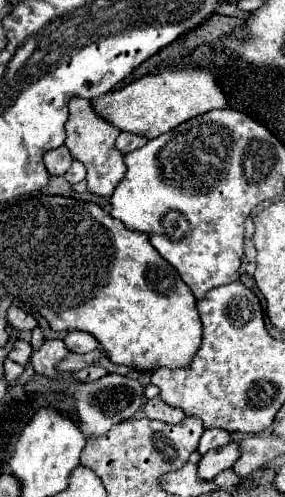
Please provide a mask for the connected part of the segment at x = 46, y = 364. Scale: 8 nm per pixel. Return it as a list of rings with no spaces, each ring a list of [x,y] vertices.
[[[46,340],[38,352],[32,354],[32,366],[38,374],[48,376],[50,380],[56,380],[60,376],[58,372],[58,362],[64,360],[68,354],[68,348],[64,346],[62,340]]]

